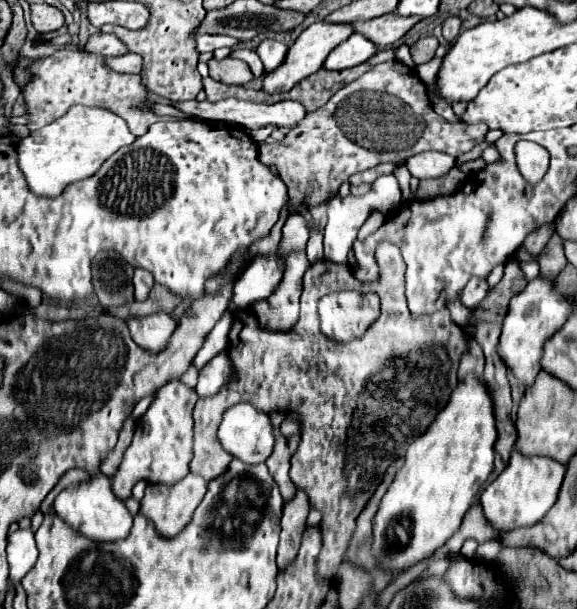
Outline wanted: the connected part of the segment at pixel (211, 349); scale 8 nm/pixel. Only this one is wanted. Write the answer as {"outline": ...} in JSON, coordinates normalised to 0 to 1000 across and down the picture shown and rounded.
{"outline":[[[392,512],[388,522],[371,535],[371,542],[357,552],[350,571],[336,585],[336,601],[350,604],[360,591],[367,591],[374,581],[381,581],[395,568],[395,545],[402,535],[402,516]]]}

